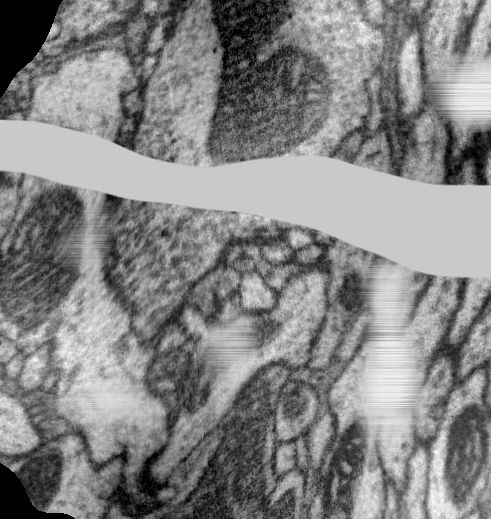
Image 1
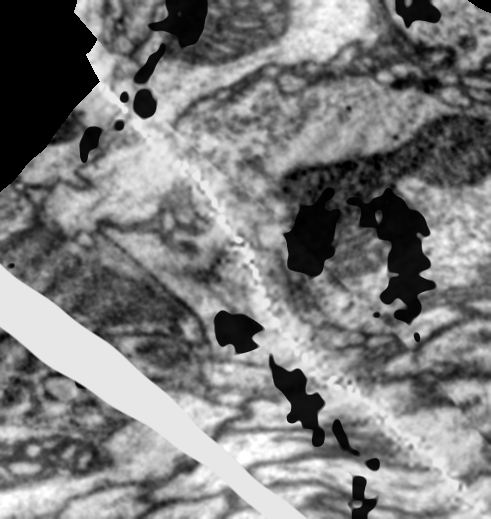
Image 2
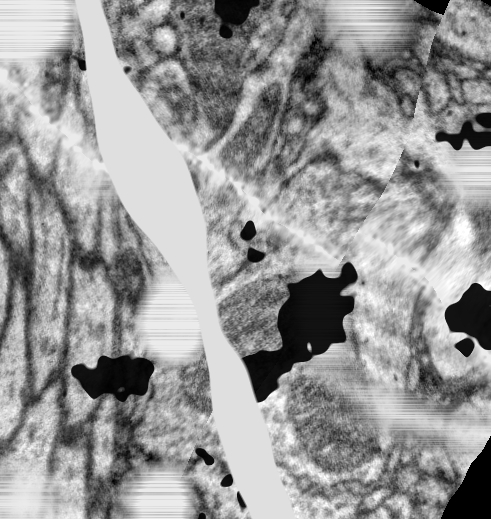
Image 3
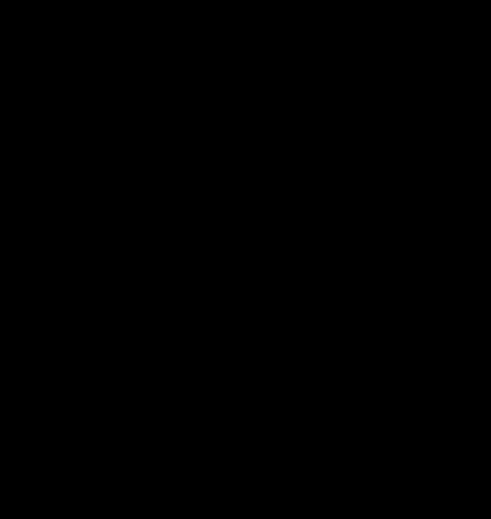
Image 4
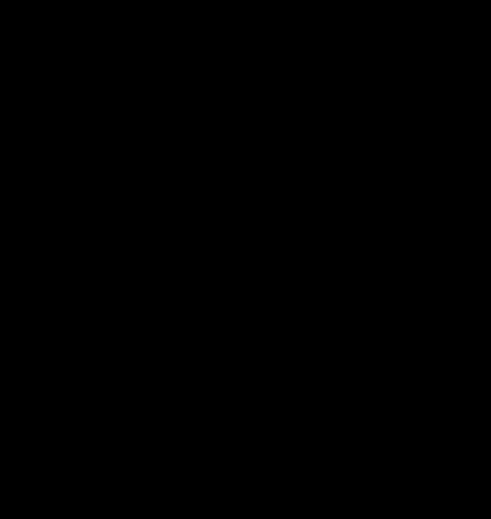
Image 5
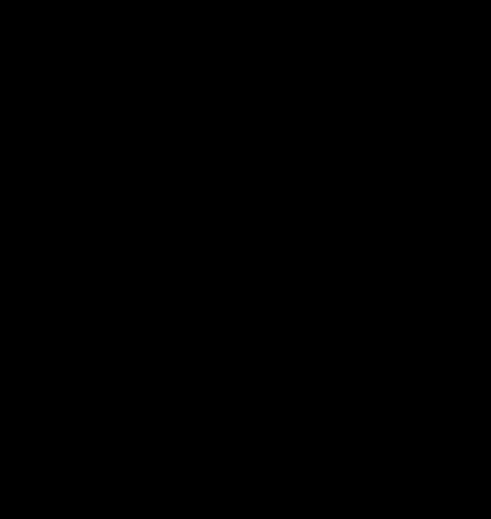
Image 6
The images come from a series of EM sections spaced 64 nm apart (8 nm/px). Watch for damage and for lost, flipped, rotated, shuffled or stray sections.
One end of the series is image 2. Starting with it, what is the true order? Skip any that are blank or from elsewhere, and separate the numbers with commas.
2, 1, 3

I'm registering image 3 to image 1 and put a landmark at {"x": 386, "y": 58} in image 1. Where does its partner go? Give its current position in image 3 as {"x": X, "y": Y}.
{"x": 128, "y": 426}

